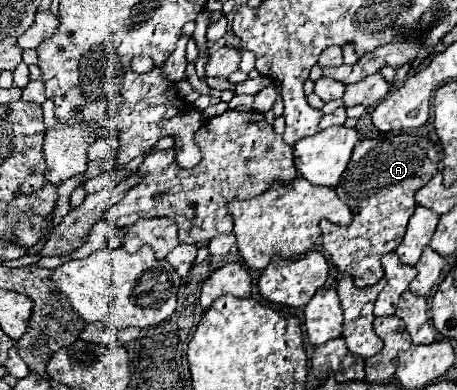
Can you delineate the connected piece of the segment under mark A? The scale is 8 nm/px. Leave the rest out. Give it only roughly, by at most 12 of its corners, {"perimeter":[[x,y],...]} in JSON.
{"perimeter":[[415,134],[361,140],[335,192],[323,248],[357,286],[383,278],[437,172]]}

